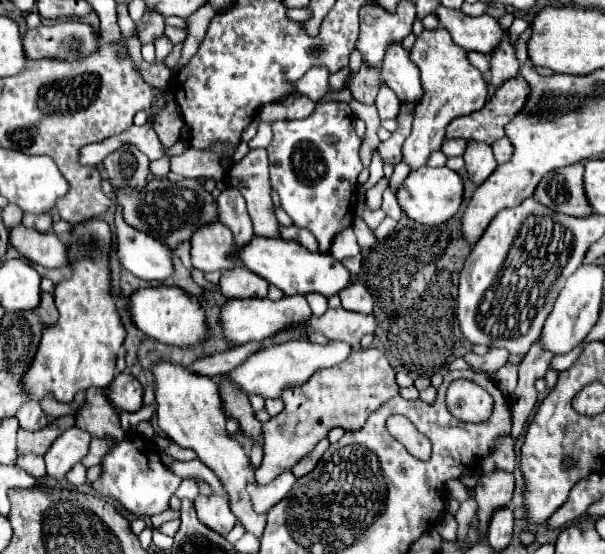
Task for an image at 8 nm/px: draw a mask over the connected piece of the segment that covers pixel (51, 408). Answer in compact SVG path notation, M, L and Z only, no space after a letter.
M81 393L81 395L75 399L73 405L67 405L67 403L57 403L53 397L45 397L41 405L45 405L45 413L55 419L55 417L61 417L61 415L67 415L67 413L75 413L77 407L83 403L83 399L85 399L85 395Z

